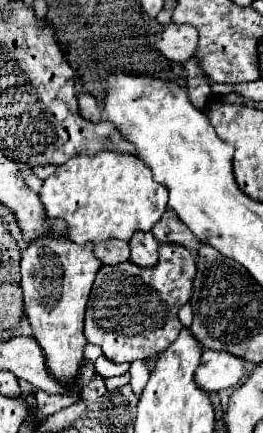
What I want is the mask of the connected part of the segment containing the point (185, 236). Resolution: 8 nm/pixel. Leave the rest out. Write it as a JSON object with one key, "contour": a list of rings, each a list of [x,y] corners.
{"contour":[[[166,209],[164,215],[160,217],[160,221],[154,225],[152,229],[154,237],[158,243],[174,243],[174,245],[182,245],[186,249],[196,251],[198,249],[198,239],[190,233],[190,229],[178,219],[178,215],[174,215],[172,209]]]}

